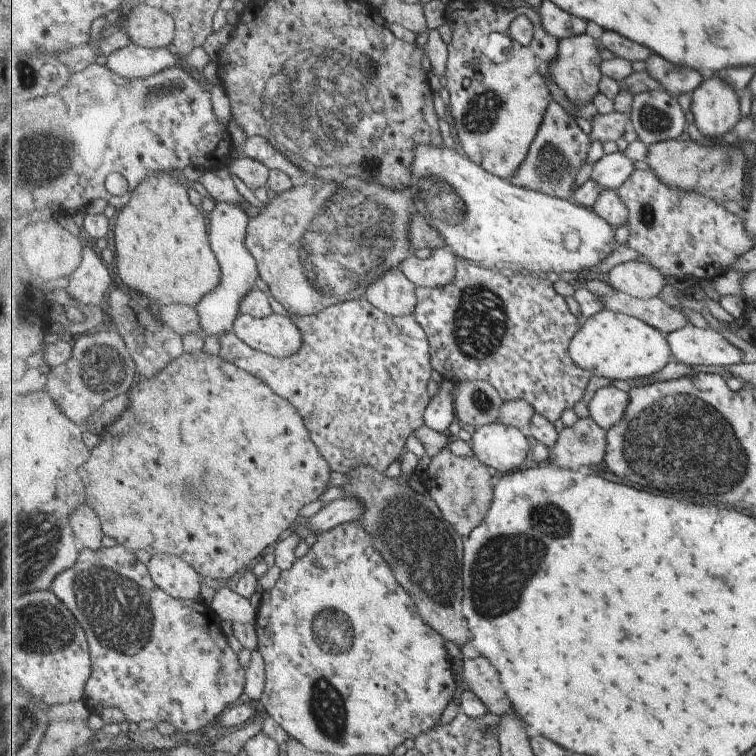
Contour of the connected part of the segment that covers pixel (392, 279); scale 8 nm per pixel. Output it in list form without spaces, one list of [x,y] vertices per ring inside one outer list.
[[[399,267],[373,282],[365,296],[387,314],[411,316],[417,310],[417,287]]]

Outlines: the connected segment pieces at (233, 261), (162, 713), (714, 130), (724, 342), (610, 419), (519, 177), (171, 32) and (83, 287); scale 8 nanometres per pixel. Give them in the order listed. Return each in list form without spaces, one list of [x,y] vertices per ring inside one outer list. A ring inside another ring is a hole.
[[[216,202],[213,212],[210,213],[209,236],[212,238],[213,250],[216,251],[217,260],[220,262],[222,275],[221,284],[217,286],[217,290],[207,294],[196,308],[203,326],[203,330],[198,332],[200,336],[217,336],[217,334],[233,332],[235,321],[241,314],[243,298],[256,288],[255,284],[260,277],[259,269],[255,257],[245,246],[250,220],[251,216],[243,206],[229,204],[229,202]]]
[[[116,543],[113,547],[101,548],[98,551],[82,547],[77,566],[73,566],[71,570],[65,570],[65,574],[61,574],[57,578],[57,582],[53,582],[52,589],[55,594],[72,610],[72,613],[77,616],[77,620],[81,622],[85,632],[88,634],[88,642],[92,651],[93,672],[89,677],[86,685],[84,702],[89,710],[97,715],[100,715],[105,708],[119,708],[124,712],[128,719],[133,722],[151,722],[159,724],[159,722],[169,722],[176,730],[181,732],[196,731],[203,729],[207,725],[211,725],[217,721],[217,718],[224,712],[225,709],[232,705],[240,703],[245,699],[245,686],[247,686],[247,670],[239,665],[237,652],[231,650],[231,646],[227,643],[227,637],[223,636],[221,631],[222,618],[211,605],[205,604],[202,599],[183,600],[176,599],[170,594],[167,594],[153,580],[152,572],[148,568],[148,563],[143,564],[133,550],[128,547]]]
[[[706,76],[700,88],[692,94],[691,111],[698,130],[711,140],[736,128],[742,119],[740,95],[741,92],[729,86],[727,78]]]
[[[685,326],[667,336],[673,357],[688,365],[729,368],[743,360],[743,352],[709,326]]]
[[[603,387],[587,406],[590,411],[589,416],[593,417],[601,428],[608,431],[628,416],[631,404],[632,399],[629,392],[616,387]]]
[[[552,102],[548,114],[545,117],[544,125],[537,134],[536,141],[529,149],[525,162],[513,178],[509,180],[520,187],[536,190],[554,197],[571,200],[575,196],[579,186],[575,184],[577,172],[583,164],[587,164],[587,153],[591,148],[592,138],[577,126],[576,117],[569,114],[559,102]]]
[[[148,2],[132,8],[127,15],[123,16],[120,25],[127,30],[129,40],[131,40],[133,44],[152,49],[169,46],[169,44],[174,42],[176,34],[176,22],[173,16],[171,16],[168,11],[160,7],[153,7]]]
[[[84,244],[81,266],[69,276],[67,292],[70,297],[81,306],[87,303],[87,306],[98,306],[105,311],[113,284],[109,265],[91,246]]]

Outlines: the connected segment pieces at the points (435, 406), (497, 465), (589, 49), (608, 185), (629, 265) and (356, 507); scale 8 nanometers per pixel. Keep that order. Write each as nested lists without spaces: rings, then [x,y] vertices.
[[[444,379],[441,381],[441,389],[431,398],[424,414],[425,425],[437,432],[449,430],[449,426],[457,421],[455,410],[455,394],[453,388],[455,381]]]
[[[501,422],[477,427],[470,443],[484,465],[508,473],[519,468],[531,450],[525,431]]]
[[[583,34],[561,40],[561,50],[557,54],[557,62],[553,64],[551,73],[553,81],[558,87],[565,92],[567,99],[573,106],[587,106],[589,102],[593,102],[595,96],[599,94],[599,80],[603,78],[601,72],[601,64],[605,60],[599,56],[599,48],[595,45],[595,38],[589,34]]]
[[[623,151],[606,154],[595,163],[590,178],[605,189],[616,190],[637,172],[634,162]]]
[[[627,261],[615,265],[604,276],[619,292],[639,298],[653,298],[665,288],[666,276],[649,262]]]
[[[357,498],[336,499],[311,516],[307,524],[311,530],[315,530],[318,536],[321,532],[327,532],[339,524],[361,519],[363,514],[365,514],[365,504],[361,500]]]

